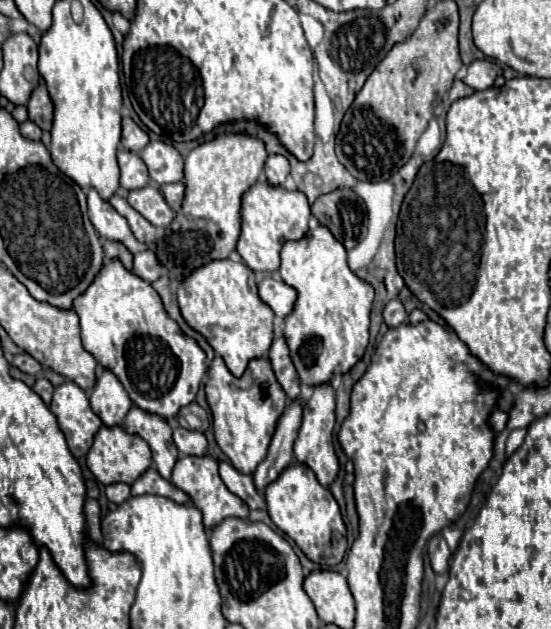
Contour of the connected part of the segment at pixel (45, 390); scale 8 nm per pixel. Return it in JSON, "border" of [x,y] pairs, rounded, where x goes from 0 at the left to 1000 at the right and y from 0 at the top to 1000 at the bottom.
{"border":[[[73,599],[73,603],[65,606],[65,612],[62,612],[62,625],[65,625],[83,644],[87,644],[91,634],[94,634],[94,622],[98,622],[98,615],[94,615],[91,606],[80,603],[80,599]]]}

